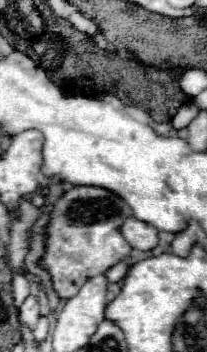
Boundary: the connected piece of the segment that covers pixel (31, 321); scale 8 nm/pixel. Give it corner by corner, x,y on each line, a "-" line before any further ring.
28,297
26,303
20,307
20,321
22,321
30,331
34,331
36,323
38,323
38,317
40,317
38,301
36,301
36,297

